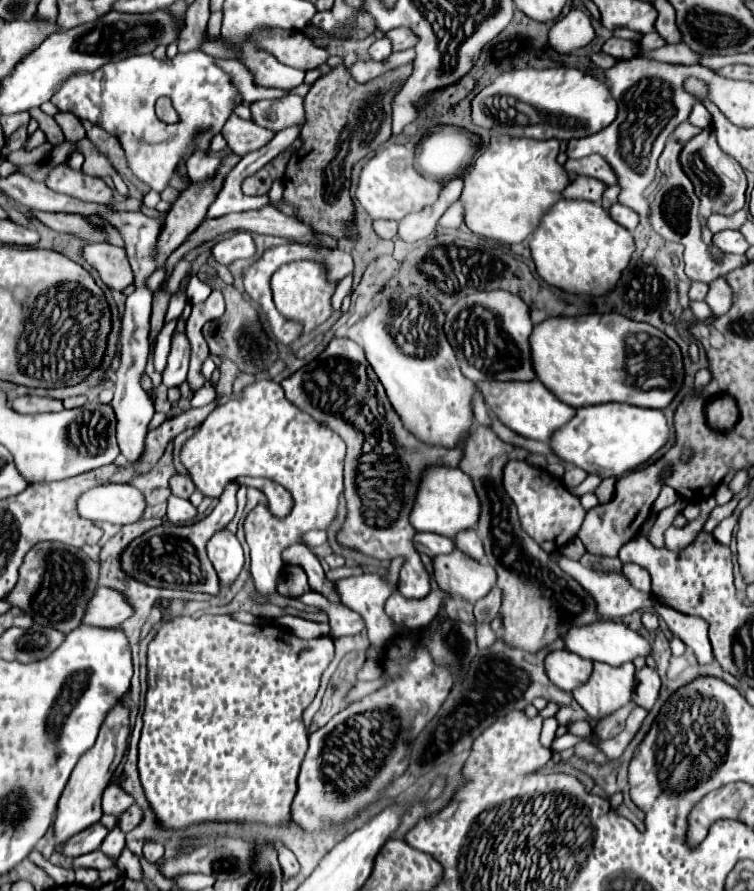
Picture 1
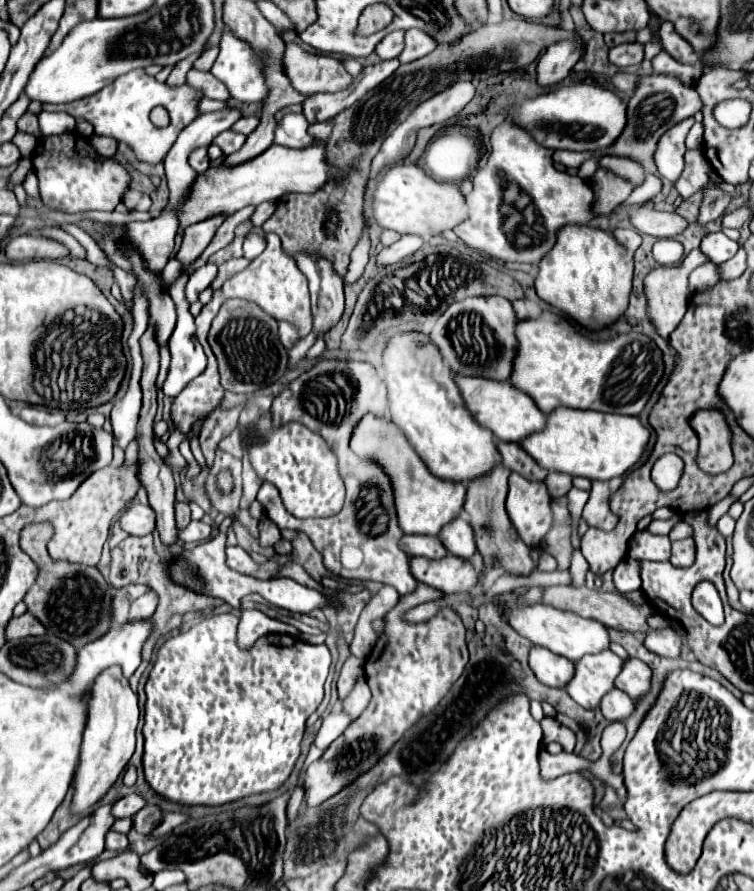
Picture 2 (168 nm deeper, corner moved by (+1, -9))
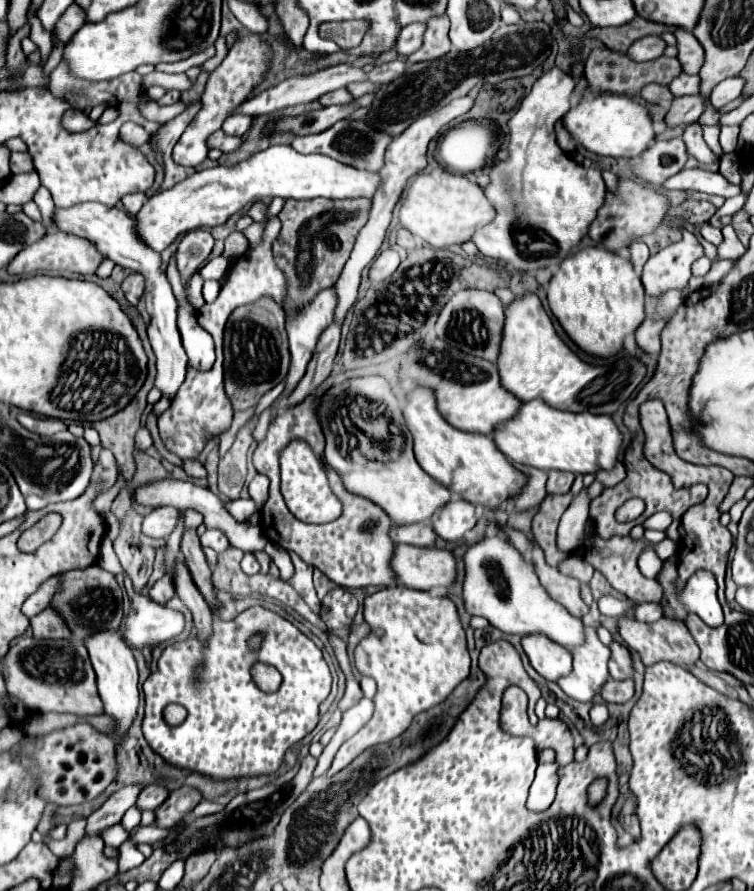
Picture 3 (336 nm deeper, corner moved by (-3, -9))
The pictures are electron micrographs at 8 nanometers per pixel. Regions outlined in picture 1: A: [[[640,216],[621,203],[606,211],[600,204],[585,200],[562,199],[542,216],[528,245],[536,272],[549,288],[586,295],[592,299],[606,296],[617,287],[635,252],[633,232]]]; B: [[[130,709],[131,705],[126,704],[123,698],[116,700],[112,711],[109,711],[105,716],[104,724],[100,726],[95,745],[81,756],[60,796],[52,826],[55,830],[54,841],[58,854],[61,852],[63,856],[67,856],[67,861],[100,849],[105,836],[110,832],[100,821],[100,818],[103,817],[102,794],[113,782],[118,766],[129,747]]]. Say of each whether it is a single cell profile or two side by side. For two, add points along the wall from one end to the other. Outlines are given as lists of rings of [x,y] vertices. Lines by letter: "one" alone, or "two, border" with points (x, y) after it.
A: two, border (608, 211), (608, 214), (615, 221), (632, 232)
B: two, border (100, 821), (93, 822), (78, 831), (58, 849)

